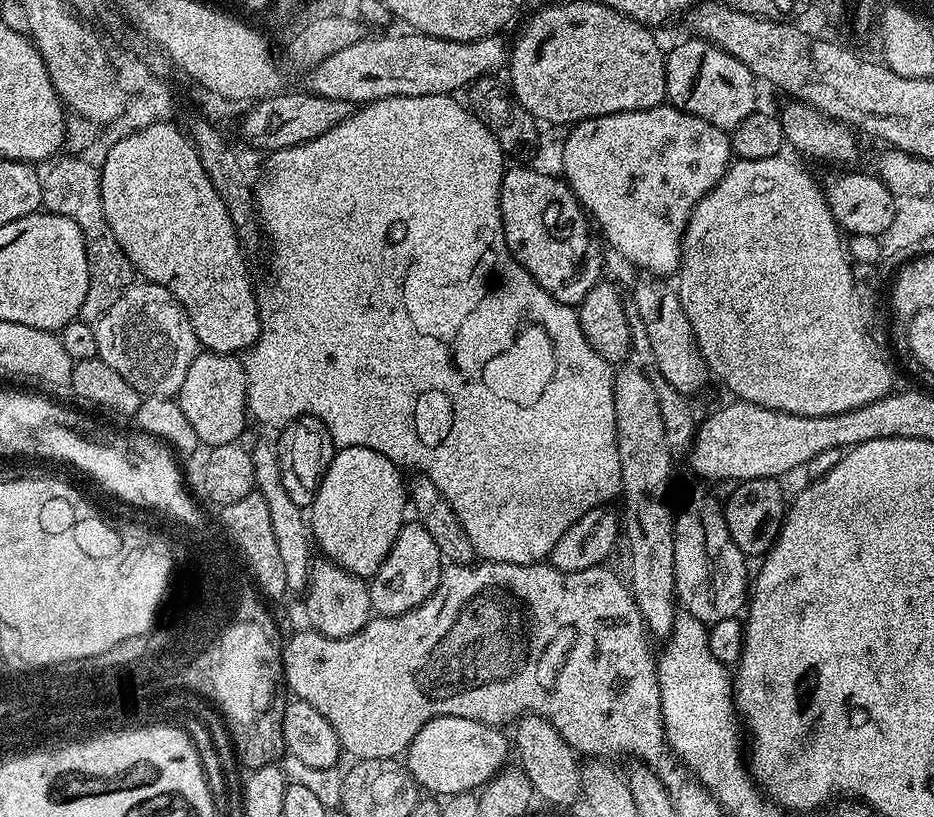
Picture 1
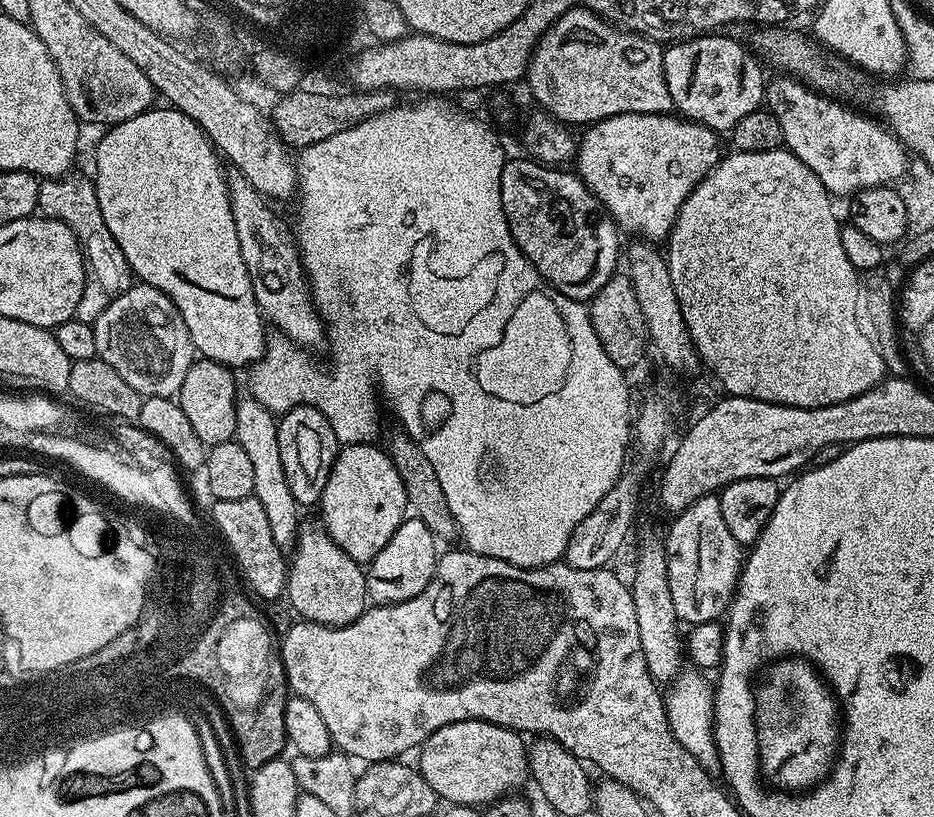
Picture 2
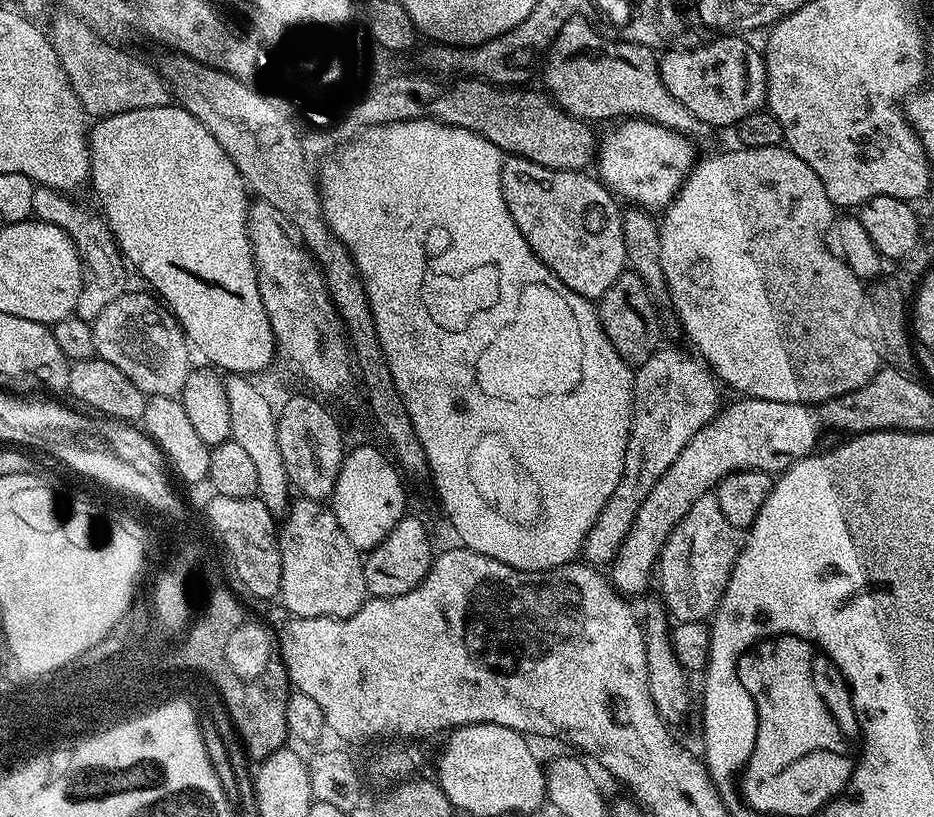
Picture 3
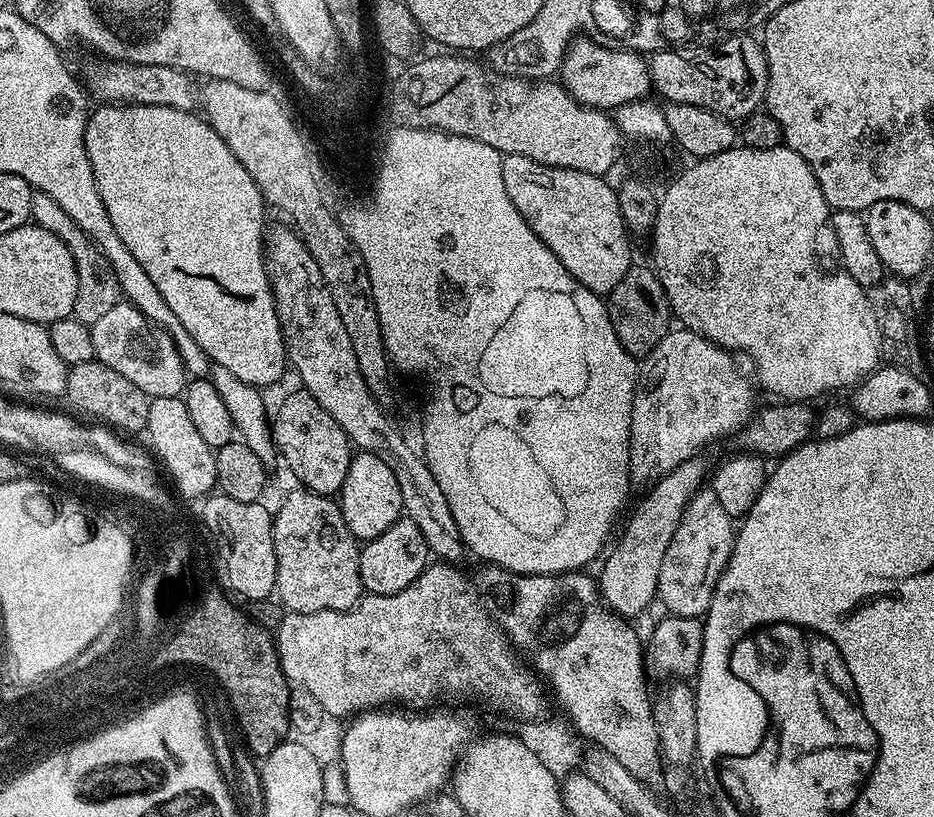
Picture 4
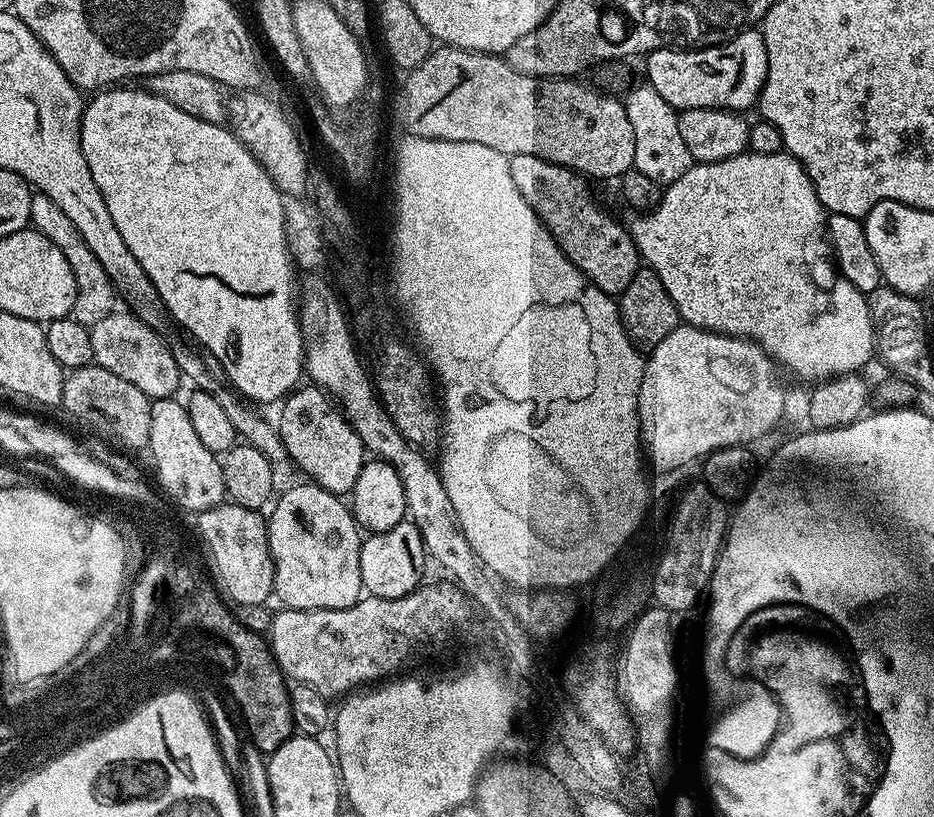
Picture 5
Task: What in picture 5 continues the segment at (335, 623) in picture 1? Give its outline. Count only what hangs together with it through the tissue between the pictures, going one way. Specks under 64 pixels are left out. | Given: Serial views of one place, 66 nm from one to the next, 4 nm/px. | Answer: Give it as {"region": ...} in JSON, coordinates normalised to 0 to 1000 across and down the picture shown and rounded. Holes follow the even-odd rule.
{"region":[[[322,590],[310,600],[299,603],[290,618],[291,628],[285,632],[285,657],[287,656],[287,671],[285,679],[291,685],[291,696],[293,698],[293,712],[291,723],[294,733],[301,734],[304,744],[318,744],[319,747],[366,747],[379,742],[388,732],[388,721],[385,718],[385,667],[388,665],[388,651],[383,645],[381,636],[377,632],[376,621],[368,617],[363,606],[359,602],[351,602],[347,597],[342,597],[339,592],[333,590]]]}

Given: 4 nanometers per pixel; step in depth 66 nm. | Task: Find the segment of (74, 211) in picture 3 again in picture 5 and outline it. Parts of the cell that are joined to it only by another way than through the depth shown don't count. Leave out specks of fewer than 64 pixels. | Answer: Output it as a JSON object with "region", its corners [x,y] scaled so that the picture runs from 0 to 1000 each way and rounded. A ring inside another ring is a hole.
{"region":[[[35,234],[32,242],[30,273],[49,291],[54,291],[54,296],[58,296],[58,301],[62,301],[62,306],[66,306],[81,346],[81,364],[77,371],[76,390],[97,404],[102,397],[109,394],[109,389],[117,387],[126,372],[126,359],[118,345],[113,330],[109,330],[109,321],[105,321],[105,316],[101,316],[101,306],[96,306],[96,301],[92,301],[92,296],[88,291],[88,286],[84,286],[79,272],[75,272],[75,267],[71,267],[69,258],[62,252],[58,252],[58,247],[49,237]]]}

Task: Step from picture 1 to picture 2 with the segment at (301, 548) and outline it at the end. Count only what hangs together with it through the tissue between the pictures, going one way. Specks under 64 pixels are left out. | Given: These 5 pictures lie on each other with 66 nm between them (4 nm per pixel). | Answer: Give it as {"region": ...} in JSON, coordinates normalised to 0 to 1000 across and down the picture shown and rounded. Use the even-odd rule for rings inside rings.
{"region":[[[269,485],[258,486],[253,493],[251,537],[267,557],[272,576],[272,602],[281,617],[281,624],[288,635],[289,651],[293,663],[303,677],[309,677],[317,667],[317,659],[323,640],[321,618],[310,601],[298,550],[297,513],[294,508]]]}

